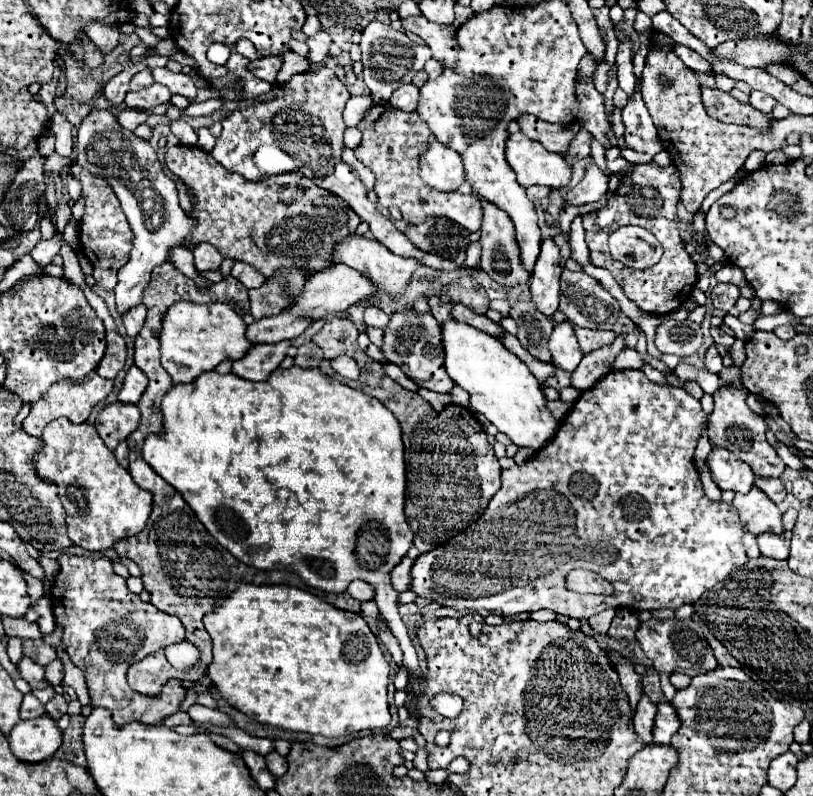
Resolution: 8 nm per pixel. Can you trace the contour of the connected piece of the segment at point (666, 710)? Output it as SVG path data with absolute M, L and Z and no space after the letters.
M668 702L658 704L658 712L656 712L654 728L652 728L654 742L656 744L670 744L670 738L678 728L680 728L680 722L678 722L676 710Z

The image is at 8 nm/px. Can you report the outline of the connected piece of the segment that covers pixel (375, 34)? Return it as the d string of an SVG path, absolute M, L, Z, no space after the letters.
M378 20L370 22L364 28L360 48L362 48L362 64L364 64L362 76L364 76L366 86L370 88L376 104L384 104L384 100L388 100L400 84L408 84L412 80L412 76L424 68L424 62L428 56L428 54L424 54L424 48L412 46L412 42L408 40L408 36L404 32L394 30L390 24L384 24Z

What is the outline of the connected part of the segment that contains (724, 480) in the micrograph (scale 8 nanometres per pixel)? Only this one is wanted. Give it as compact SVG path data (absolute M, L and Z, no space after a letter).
M714 448L708 456L708 466L712 472L712 480L718 484L720 490L732 490L740 494L748 494L754 486L754 472L748 464L736 460L728 450Z

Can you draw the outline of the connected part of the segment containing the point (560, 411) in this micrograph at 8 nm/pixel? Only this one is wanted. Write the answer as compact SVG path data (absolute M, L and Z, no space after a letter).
M556 400L556 402L546 402L546 408L548 408L548 412L550 412L554 418L562 420L562 418L570 412L570 408L572 408L572 406L568 406L568 404L564 404L564 402Z

